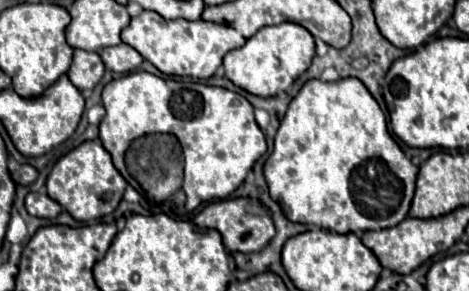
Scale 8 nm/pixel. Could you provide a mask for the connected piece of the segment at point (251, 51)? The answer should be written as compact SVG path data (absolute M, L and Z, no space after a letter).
M282 22L276 26L260 28L242 48L230 50L224 56L226 76L242 90L256 96L274 96L288 90L294 80L310 66L314 58L314 36L300 24Z

